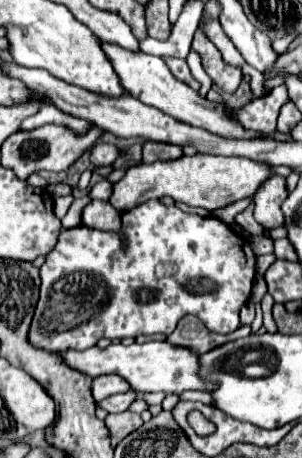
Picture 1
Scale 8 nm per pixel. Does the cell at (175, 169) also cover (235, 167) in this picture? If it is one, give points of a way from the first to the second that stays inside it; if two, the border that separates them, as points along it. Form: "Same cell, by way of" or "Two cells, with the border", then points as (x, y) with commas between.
Same cell, by way of (235, 168)

